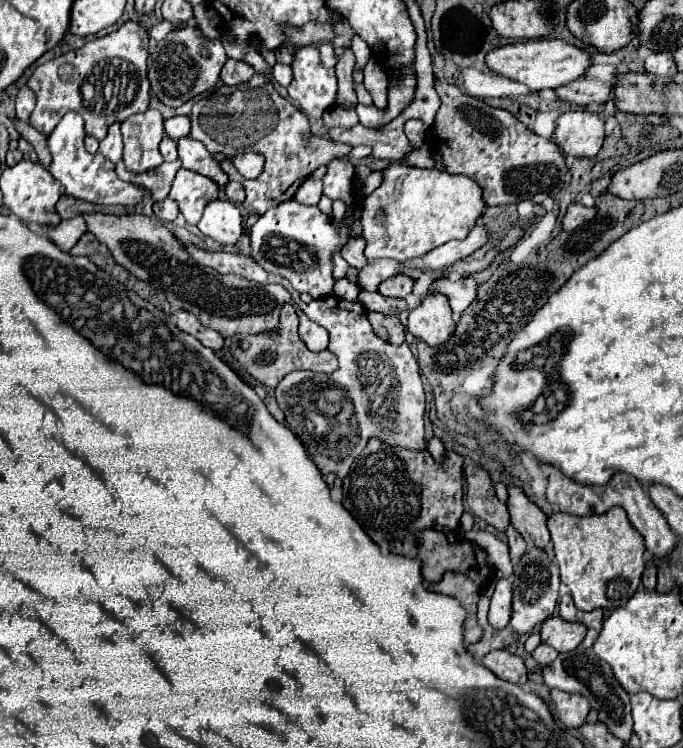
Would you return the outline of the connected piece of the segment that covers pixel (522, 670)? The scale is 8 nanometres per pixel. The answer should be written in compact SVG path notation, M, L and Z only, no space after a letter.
M497 650L497 652L489 652L481 664L485 668L489 668L493 674L497 674L499 678L513 682L517 686L525 686L527 684L527 668L523 664L523 658L517 654L511 654L507 650Z

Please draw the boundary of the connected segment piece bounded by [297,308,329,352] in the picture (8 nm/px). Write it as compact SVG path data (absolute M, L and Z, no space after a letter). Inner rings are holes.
M297 308L297 316L299 316L299 338L305 342L305 346L313 352L327 350L327 346L329 346L327 330L313 324L309 318L305 318L305 314L301 314L299 308Z

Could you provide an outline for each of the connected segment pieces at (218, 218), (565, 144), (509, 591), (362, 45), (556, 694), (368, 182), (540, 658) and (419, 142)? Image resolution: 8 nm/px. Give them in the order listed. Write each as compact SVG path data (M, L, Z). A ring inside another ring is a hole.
M213 200L205 206L197 228L219 244L235 244L243 234L241 214L229 200Z
M571 110L559 116L555 128L555 142L575 158L593 158L605 140L605 122L599 114L589 110Z
M503 578L503 582L497 584L491 596L491 608L489 608L489 624L497 626L497 630L505 628L511 620L511 598L513 598L513 586L509 580Z
M358 35L353 36L350 47L356 57L355 68L363 69L369 58L371 58L371 49Z
M553 688L551 700L557 708L559 722L567 728L579 728L591 710L589 700L585 700L583 694L571 694L571 692L563 692L563 690Z
M374 171L363 182L362 192L365 196L370 195L375 189L377 189L382 182L382 171Z
M539 644L535 648L535 652L533 652L533 658L537 660L537 664L549 664L549 662L553 662L557 658L557 654L559 652L555 648L551 648L547 644Z
M407 120L405 122L405 134L407 138L413 142L415 148L425 146L427 142L427 134L429 134L429 126L423 120Z

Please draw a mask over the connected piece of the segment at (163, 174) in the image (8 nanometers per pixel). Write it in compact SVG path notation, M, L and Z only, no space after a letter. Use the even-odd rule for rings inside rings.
M175 160L175 162L163 162L161 166L157 166L153 170L135 174L135 172L129 172L123 166L123 162L119 162L117 164L117 174L119 174L121 180L127 180L127 182L133 182L137 186L147 188L151 192L153 200L163 200L169 194L173 178L175 178L175 174L177 174L179 168L181 168L181 162Z

